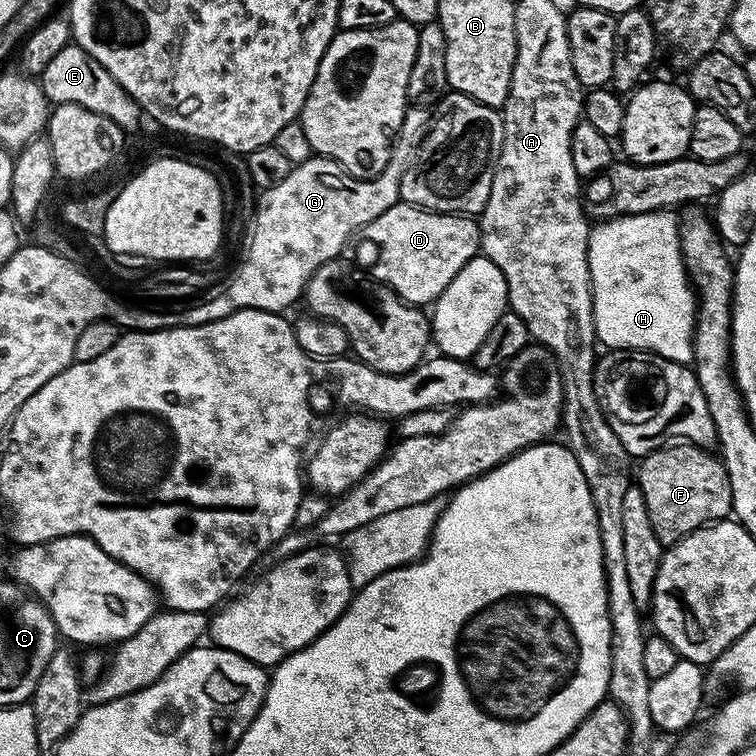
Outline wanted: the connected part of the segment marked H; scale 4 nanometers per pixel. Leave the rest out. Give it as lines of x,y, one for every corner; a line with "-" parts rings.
671,211
616,216
613,220
599,221
588,233
588,269
592,279
596,338
605,349
653,352
679,364
692,364
692,333
696,327
698,297
688,278
688,269
684,267
678,220

